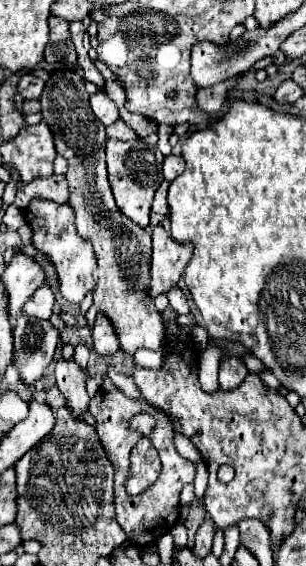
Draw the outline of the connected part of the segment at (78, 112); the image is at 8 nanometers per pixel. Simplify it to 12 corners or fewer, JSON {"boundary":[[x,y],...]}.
{"boundary":[[55,71],[41,115],[69,163],[91,241],[95,307],[125,355],[163,345],[147,295],[151,229],[115,205],[105,125],[77,71]]}

